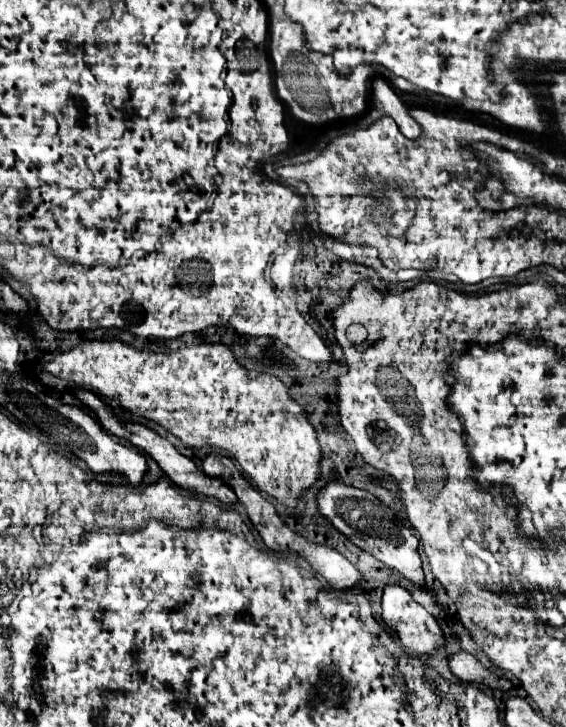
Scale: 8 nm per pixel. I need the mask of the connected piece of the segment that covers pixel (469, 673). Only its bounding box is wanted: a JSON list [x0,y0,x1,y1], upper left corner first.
[448,651,512,691]

